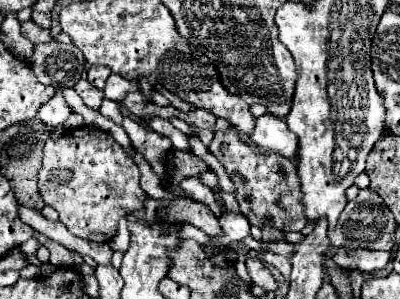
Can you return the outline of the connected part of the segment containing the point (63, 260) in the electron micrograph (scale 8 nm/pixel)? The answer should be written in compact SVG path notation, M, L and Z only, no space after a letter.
M37 231L33 233L33 237L35 237L37 241L45 241L43 245L45 245L45 247L49 249L49 253L51 253L51 265L53 265L53 267L71 267L71 265L75 265L73 253L67 251L63 245L51 241L49 237L45 237L45 235L37 233Z

